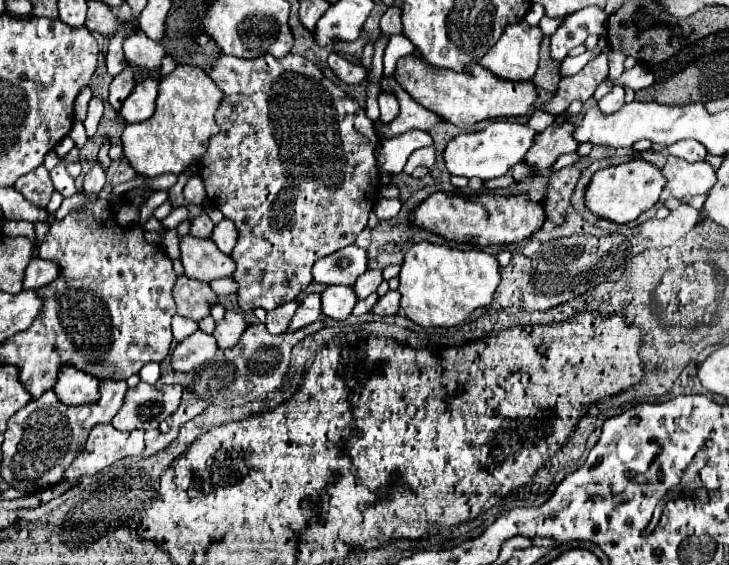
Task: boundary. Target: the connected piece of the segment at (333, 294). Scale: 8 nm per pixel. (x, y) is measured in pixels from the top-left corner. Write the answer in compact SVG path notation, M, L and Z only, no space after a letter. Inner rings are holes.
M344 285L326 287L320 293L320 299L322 299L322 315L336 321L346 319L356 305L354 291L350 291L350 287L344 287Z

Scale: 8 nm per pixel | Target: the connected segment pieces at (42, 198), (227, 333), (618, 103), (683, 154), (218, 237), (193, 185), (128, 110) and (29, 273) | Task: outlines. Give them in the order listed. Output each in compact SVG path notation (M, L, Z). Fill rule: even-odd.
M40 165L40 167L34 169L34 171L30 171L28 175L22 175L22 177L16 181L14 189L20 191L32 205L42 207L42 209L46 207L46 203L50 201L52 191L54 191L52 179L50 179L50 175L48 175L48 171L46 171L44 165Z
M226 311L224 319L216 323L212 335L216 337L216 343L220 349L228 349L228 347L234 347L234 343L238 343L244 329L246 329L246 323L242 313Z
M614 85L610 93L606 93L600 101L598 101L598 107L604 111L604 113L614 113L618 111L620 107L624 105L624 89L620 85Z
M678 141L678 143L670 145L670 155L680 157L680 159L684 159L688 163L694 163L694 161L704 161L708 151L698 141Z
M222 219L218 225L214 225L214 231L212 231L212 241L218 245L218 249L226 255L230 255L232 247L236 245L236 237L238 237L238 231L234 227L234 223L230 219Z
M198 175L188 179L188 183L184 187L184 199L186 199L186 203L196 203L196 205L204 203L204 199L206 199L204 183L202 183L202 179L198 179Z
M144 79L140 81L130 97L122 103L122 117L126 123L140 123L152 117L154 103L158 97L158 79Z
M32 259L24 271L24 289L38 289L42 283L50 283L50 279L58 277L58 267L44 259Z

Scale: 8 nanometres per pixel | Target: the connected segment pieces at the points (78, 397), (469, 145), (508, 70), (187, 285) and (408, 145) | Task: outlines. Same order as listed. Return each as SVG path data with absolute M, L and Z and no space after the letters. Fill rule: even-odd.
M62 367L54 393L64 405L96 403L100 393L100 381L74 367Z
M494 121L488 123L486 129L476 133L460 133L454 139L448 141L448 145L442 151L442 159L450 175L462 175L462 177L476 177L476 179L494 179L504 175L514 163L520 163L530 149L534 141L536 131L528 125L520 123L506 123L506 121Z
M526 21L514 23L504 29L500 39L486 51L486 55L478 61L484 69L490 69L498 79L508 81L530 81L538 69L538 51L540 51L542 31L538 27L530 27Z
M182 275L174 285L174 301L178 315L200 321L210 315L210 307L216 303L216 293L210 289L210 285Z
M412 129L412 131L400 133L392 139L384 139L376 151L380 171L402 173L404 163L408 161L410 153L420 147L426 147L426 145L432 145L432 137L420 129Z

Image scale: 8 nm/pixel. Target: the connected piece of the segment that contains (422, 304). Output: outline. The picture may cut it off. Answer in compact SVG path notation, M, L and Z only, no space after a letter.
M416 243L406 251L400 269L400 309L412 323L420 327L454 327L474 309L486 307L500 283L498 261L484 251L462 251L448 245Z

